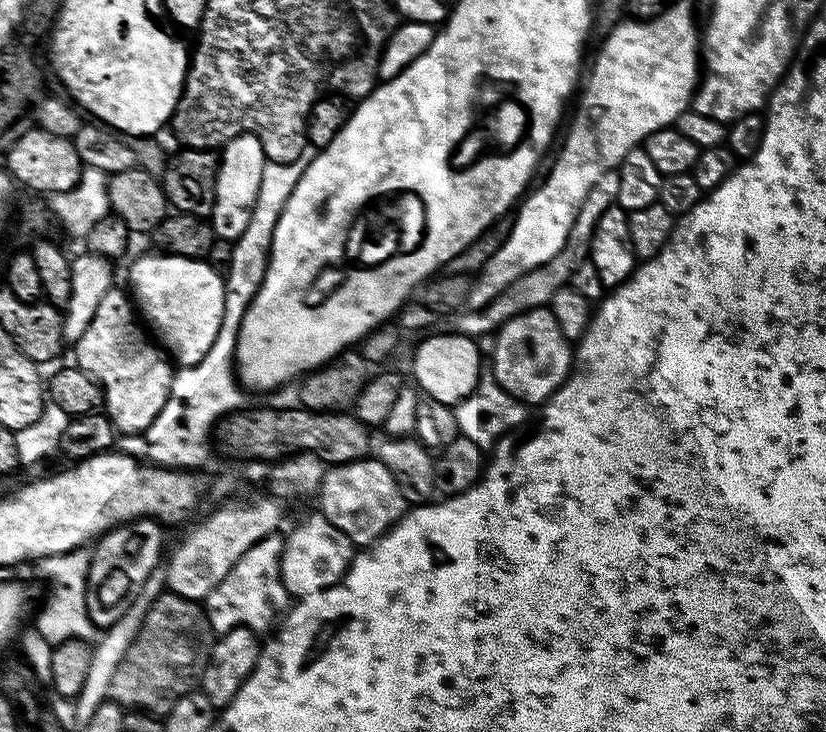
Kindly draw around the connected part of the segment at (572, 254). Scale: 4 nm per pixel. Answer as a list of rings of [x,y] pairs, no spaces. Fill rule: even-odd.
[[[609,170],[603,172],[594,182],[594,186],[588,191],[588,196],[584,203],[580,205],[580,211],[576,213],[570,224],[570,231],[567,233],[568,241],[564,244],[564,249],[553,255],[547,262],[525,271],[507,290],[500,293],[496,299],[491,300],[479,310],[468,310],[463,314],[457,315],[455,331],[461,336],[471,336],[481,338],[489,332],[495,333],[504,327],[509,320],[515,320],[516,317],[531,313],[533,310],[547,305],[555,296],[556,292],[563,289],[571,281],[573,272],[585,263],[592,246],[592,234],[596,230],[596,223],[600,221],[600,215],[606,209],[613,207],[617,203],[619,194],[620,174],[619,171]],[[572,228],[572,233],[571,232]],[[468,312],[468,313],[467,313]],[[460,316],[460,317],[459,317]]]

